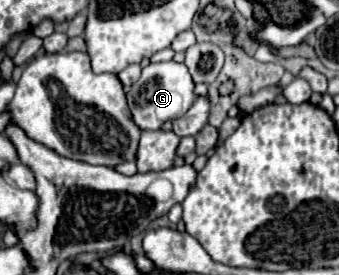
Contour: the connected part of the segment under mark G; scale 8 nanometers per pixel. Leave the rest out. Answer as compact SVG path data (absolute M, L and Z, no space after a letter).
M174 60L160 62L160 64L148 64L142 70L140 80L126 94L126 98L128 98L132 118L142 130L160 130L160 126L164 122L184 116L188 112L190 104L194 104L194 100L196 100L194 80L192 80L188 68Z

